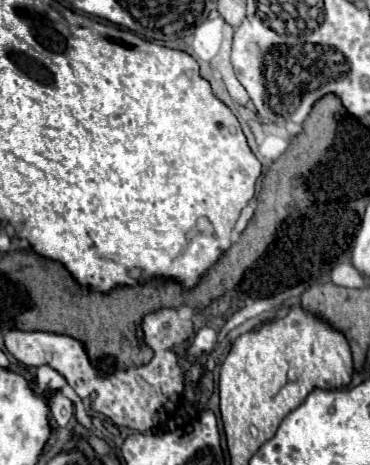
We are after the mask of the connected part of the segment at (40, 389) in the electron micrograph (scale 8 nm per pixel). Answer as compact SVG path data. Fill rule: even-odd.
M40 366L38 374L36 374L36 384L32 386L32 390L36 394L44 394L46 390L50 392L58 392L64 386L64 376L58 374L56 370L52 370L50 366Z

